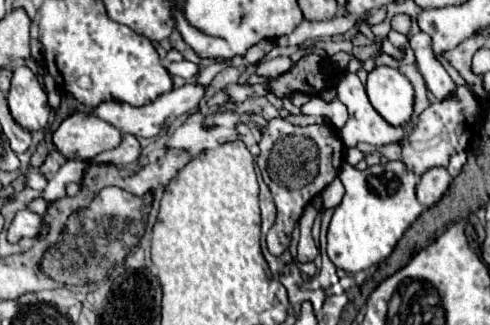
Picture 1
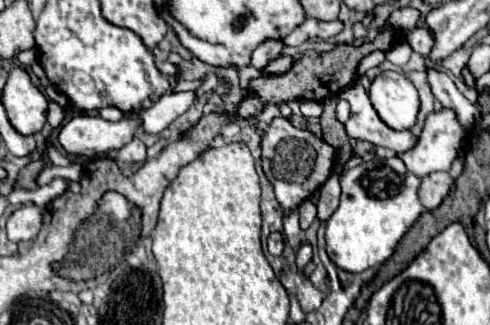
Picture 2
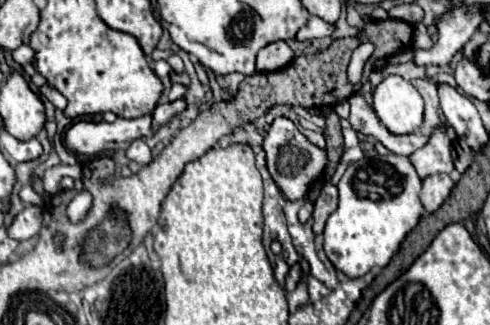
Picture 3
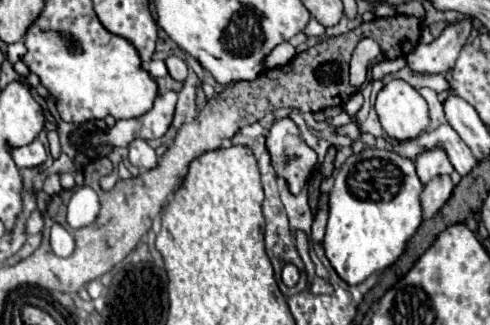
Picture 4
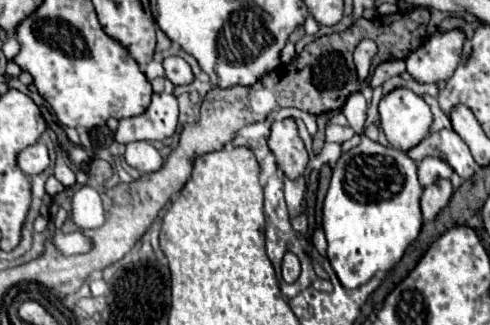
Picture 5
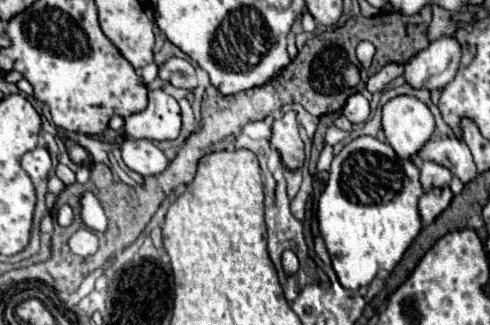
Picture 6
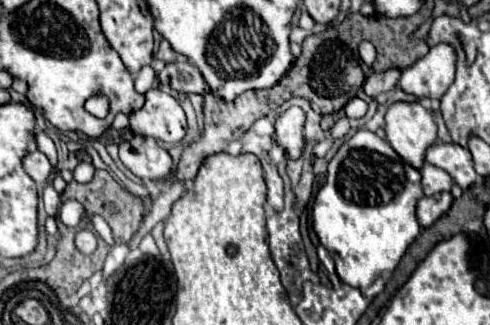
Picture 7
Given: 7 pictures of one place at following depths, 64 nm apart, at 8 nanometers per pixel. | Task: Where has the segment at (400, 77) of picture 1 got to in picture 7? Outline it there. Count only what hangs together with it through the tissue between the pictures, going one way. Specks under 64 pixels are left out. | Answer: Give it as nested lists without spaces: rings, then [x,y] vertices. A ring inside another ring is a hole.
[[[394,102],[386,112],[386,138],[402,160],[420,170],[428,144],[436,140],[432,112],[420,102]]]

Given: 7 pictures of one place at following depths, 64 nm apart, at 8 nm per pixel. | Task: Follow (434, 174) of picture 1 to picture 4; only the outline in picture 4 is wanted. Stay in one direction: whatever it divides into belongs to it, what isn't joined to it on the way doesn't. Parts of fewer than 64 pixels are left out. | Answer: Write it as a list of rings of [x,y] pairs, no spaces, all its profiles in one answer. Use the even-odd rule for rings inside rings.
[[[436,176],[424,186],[424,190],[420,194],[424,218],[432,218],[444,206],[444,202],[452,194],[452,188],[454,188],[454,184],[452,184],[450,176]]]

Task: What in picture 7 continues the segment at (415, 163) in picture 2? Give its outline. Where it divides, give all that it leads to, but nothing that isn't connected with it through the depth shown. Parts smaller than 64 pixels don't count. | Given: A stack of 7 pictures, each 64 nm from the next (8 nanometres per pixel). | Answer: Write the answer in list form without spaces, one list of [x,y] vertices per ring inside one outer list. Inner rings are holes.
[[[424,164],[422,170],[422,188],[424,188],[424,194],[426,196],[432,196],[436,192],[444,192],[444,190],[450,190],[452,186],[452,178],[446,170],[438,168],[438,166],[432,166],[432,164]]]

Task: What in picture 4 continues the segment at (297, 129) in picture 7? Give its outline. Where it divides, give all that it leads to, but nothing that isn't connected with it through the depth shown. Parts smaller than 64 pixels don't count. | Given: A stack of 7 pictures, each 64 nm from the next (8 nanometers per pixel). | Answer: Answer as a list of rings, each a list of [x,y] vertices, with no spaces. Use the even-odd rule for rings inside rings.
[[[290,118],[276,120],[266,136],[266,148],[278,178],[284,178],[292,194],[300,194],[310,174],[316,170],[318,154],[306,146],[298,126]]]

